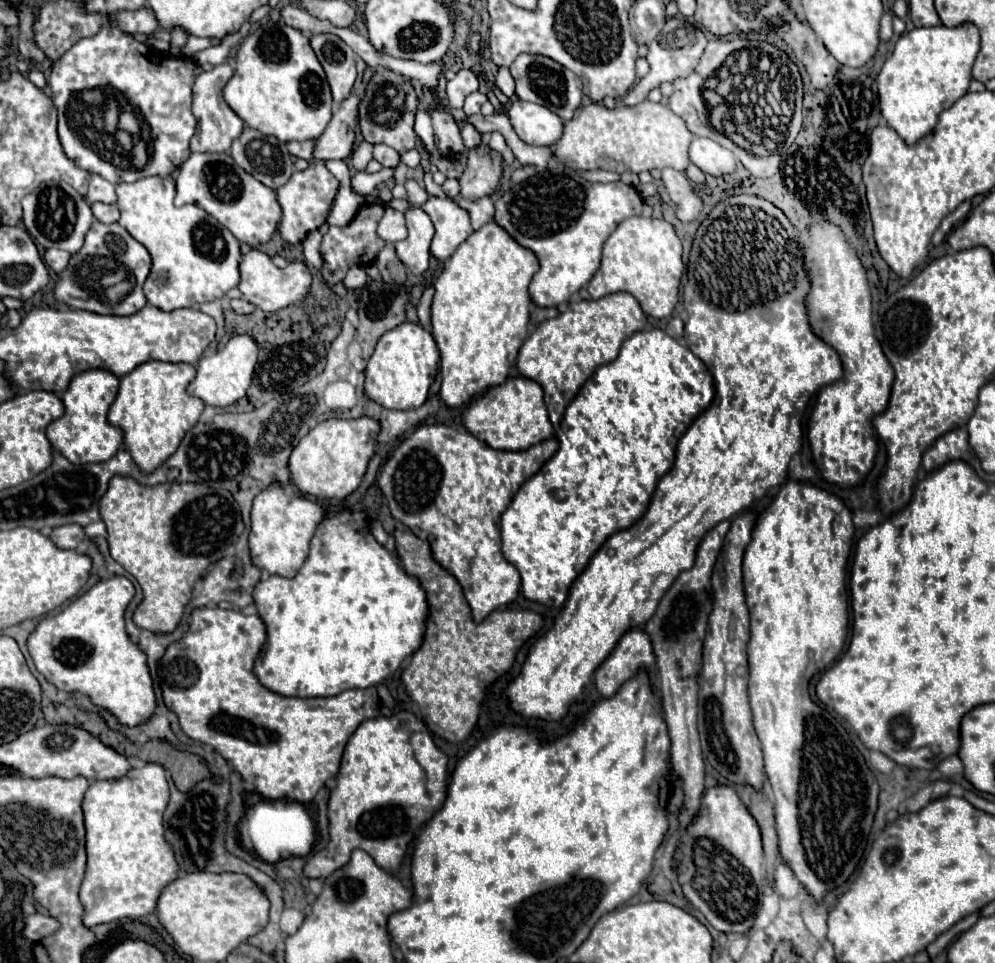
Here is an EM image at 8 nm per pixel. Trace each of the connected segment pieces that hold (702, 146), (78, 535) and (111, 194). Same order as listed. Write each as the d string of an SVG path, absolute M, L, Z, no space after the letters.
M695 138L689 146L689 158L703 172L711 176L725 176L735 172L735 156L727 148L719 146L711 138Z
M65 524L65 526L59 526L59 528L53 528L51 536L53 544L61 550L69 550L69 548L75 548L81 540L85 540L85 530L79 526L79 524Z
M93 174L91 182L89 182L89 194L87 194L89 204L93 202L105 202L105 204L115 204L117 202L117 194L115 194L115 184L107 182L105 178Z

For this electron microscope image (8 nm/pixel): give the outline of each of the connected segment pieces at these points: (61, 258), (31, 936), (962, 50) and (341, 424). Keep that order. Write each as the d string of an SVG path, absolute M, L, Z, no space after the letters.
M49 248L49 250L45 250L45 254L43 254L43 260L45 262L65 262L65 266L67 266L67 262L69 262L69 252L65 252L65 250L57 250L57 248Z
M31 914L31 916L25 916L23 920L23 932L25 932L25 938L31 940L31 942L39 942L41 938L53 934L59 924L55 918L51 918L49 914Z
M961 24L957 28L915 28L901 34L893 54L877 76L879 108L887 126L907 144L917 144L917 140L933 132L939 114L967 92L977 52L979 32L973 24Z
M367 416L357 420L325 420L319 422L301 442L295 446L289 458L291 482L301 494L315 498L337 498L343 500L355 492L367 472L367 462L375 454L379 424Z

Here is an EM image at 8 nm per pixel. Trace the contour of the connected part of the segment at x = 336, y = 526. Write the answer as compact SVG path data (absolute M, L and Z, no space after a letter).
M343 510L339 514L335 514L333 518L325 518L313 540L311 540L311 550L309 556L305 560L305 564L301 566L301 570L297 572L295 578L281 578L281 576L269 576L267 580L259 582L255 586L253 592L255 598L255 606L257 612L267 628L267 642L263 644L263 648L256 659L253 666L253 674L257 676L257 680L271 692L281 694L281 696L297 696L297 698L325 698L325 696L337 696L345 690L351 688L369 688L369 686L377 686L379 682L383 682L387 676L391 676L401 662L411 656L423 640L423 632L425 632L425 620L427 620L427 600L425 600L425 592L419 584L417 578L407 576L403 572L403 568L399 566L399 560L395 560L381 544L375 542L371 530L369 530L369 520L367 514L363 510Z

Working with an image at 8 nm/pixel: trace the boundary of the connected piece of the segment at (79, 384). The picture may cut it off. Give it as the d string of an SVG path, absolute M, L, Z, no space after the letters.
M87 370L77 374L69 388L63 394L65 414L59 420L53 420L47 428L47 440L51 446L61 452L71 464L95 464L113 458L123 442L123 432L109 424L107 412L113 404L119 390L119 380L107 370Z

